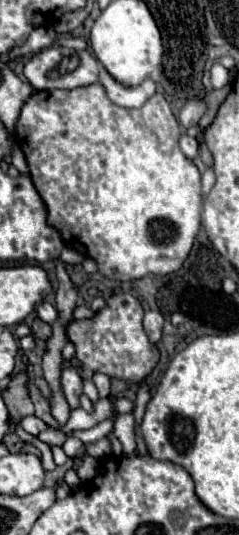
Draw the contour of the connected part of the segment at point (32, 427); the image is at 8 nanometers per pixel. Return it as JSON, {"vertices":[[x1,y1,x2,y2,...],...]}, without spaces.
{"vertices":[[26,416,26,418,20,422,20,426,22,426,26,432,30,432,30,434,40,434,40,432,48,430,48,424,42,422,42,420,36,418,36,416]]}

